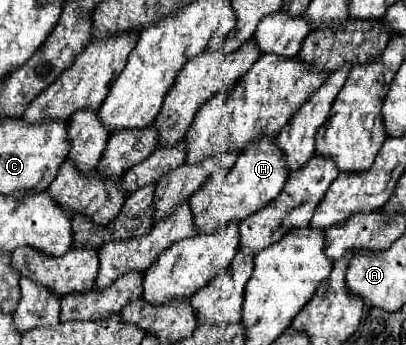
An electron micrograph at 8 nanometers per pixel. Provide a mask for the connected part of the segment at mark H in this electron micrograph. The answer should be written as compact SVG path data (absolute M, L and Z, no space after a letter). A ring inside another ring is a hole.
M261 139L255 145L249 145L247 151L243 151L229 169L225 177L209 177L207 183L191 195L191 211L195 211L195 227L197 233L215 233L219 227L227 227L227 223L235 221L241 223L249 215L257 213L259 209L267 207L283 189L287 181L287 167L285 167L285 157L275 145L275 139Z

